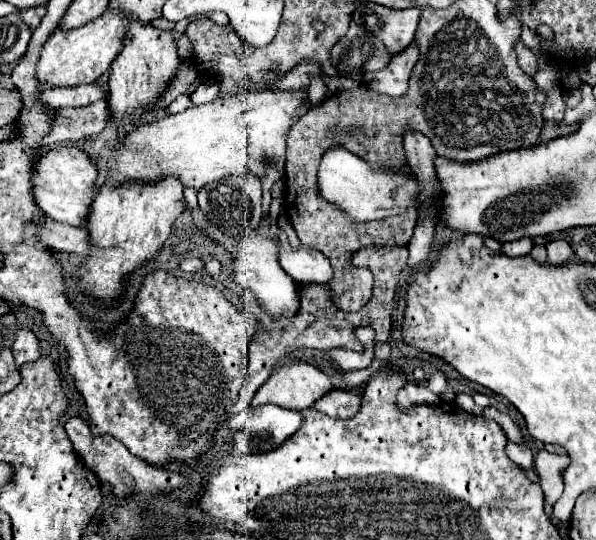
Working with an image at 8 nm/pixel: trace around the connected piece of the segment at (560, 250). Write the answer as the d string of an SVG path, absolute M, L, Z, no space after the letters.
M552 241L552 243L546 245L546 249L548 249L548 261L546 261L548 265L558 267L558 265L568 263L570 257L572 257L572 249L566 241Z

